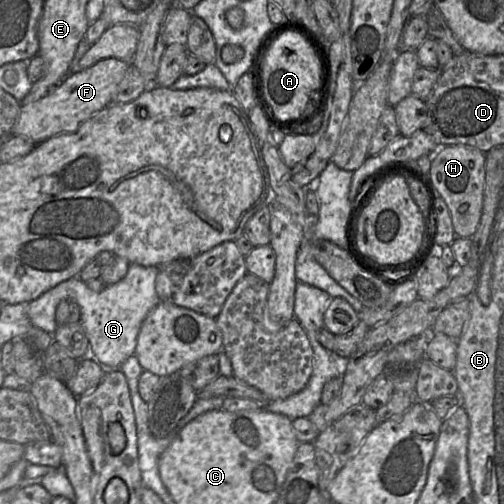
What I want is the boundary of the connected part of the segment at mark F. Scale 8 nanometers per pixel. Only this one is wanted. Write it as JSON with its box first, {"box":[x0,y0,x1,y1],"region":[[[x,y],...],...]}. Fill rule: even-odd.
{"box":[11,58,131,144],"region":[[[107,58],[86,69],[70,72],[47,95],[21,106],[11,135],[24,137],[34,144],[39,144],[58,134],[75,131],[84,121],[112,102],[118,85],[130,65],[131,63],[116,58]]]}

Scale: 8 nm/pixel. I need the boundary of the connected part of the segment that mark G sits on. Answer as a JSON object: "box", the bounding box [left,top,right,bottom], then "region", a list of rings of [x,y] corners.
{"box":[26,263,160,370],"region":[[[130,263],[126,275],[120,281],[109,286],[104,286],[104,288],[100,291],[92,291],[86,286],[85,282],[81,281],[78,277],[72,277],[57,284],[50,290],[44,292],[38,298],[27,303],[26,313],[34,327],[44,330],[53,337],[57,327],[55,320],[57,305],[63,299],[73,299],[80,309],[79,321],[84,328],[84,332],[89,342],[89,355],[106,370],[118,369],[128,357],[134,355],[140,327],[146,316],[160,302],[155,289],[157,275],[157,266],[145,267]]]}

